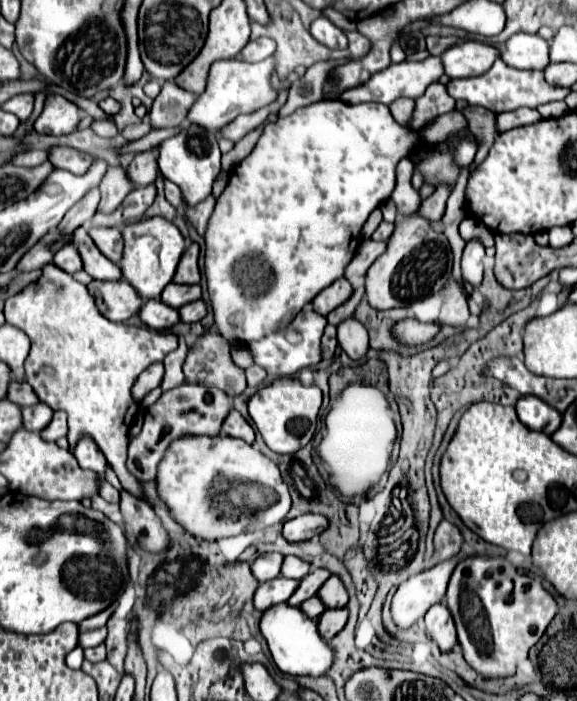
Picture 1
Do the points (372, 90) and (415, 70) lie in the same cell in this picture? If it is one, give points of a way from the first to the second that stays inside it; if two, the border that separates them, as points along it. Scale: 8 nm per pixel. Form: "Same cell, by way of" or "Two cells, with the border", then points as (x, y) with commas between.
Same cell, by way of (387, 87)

